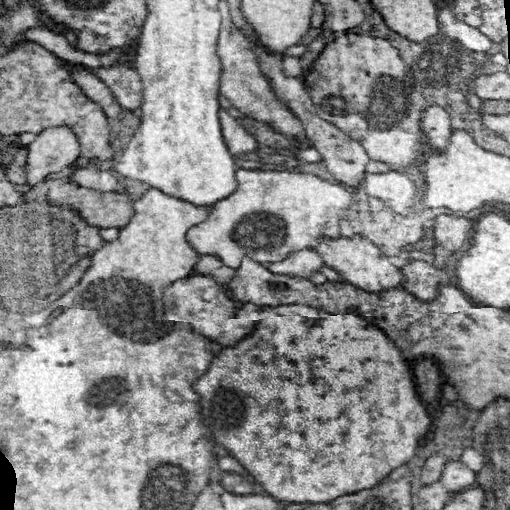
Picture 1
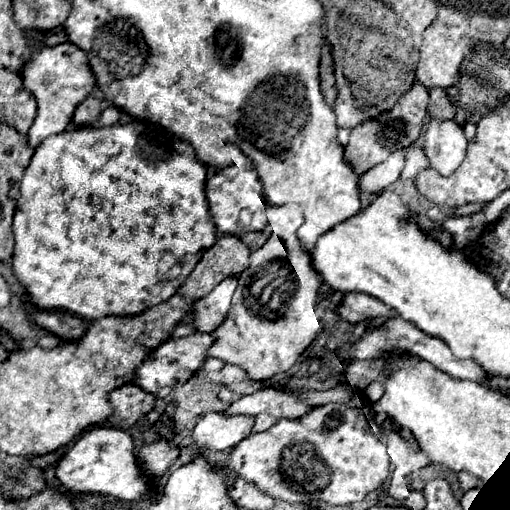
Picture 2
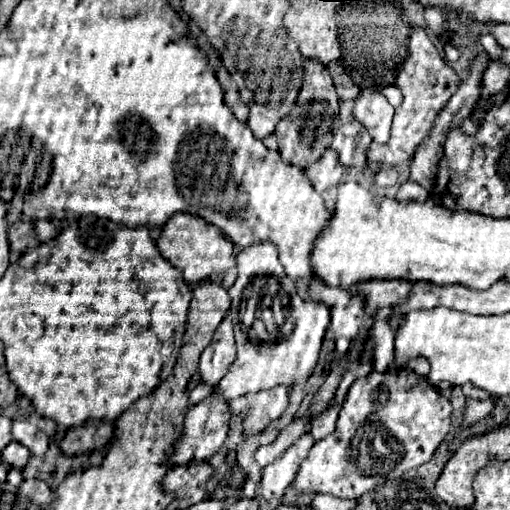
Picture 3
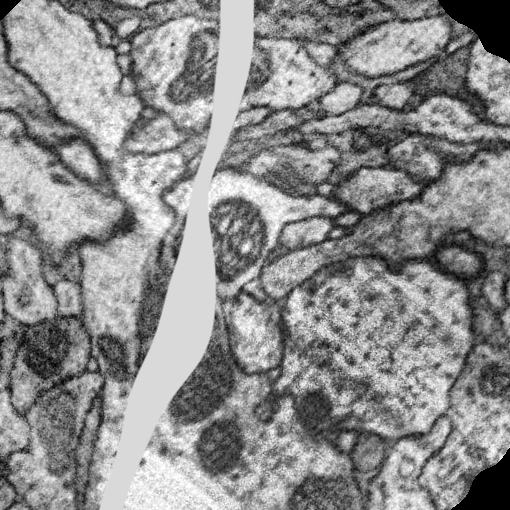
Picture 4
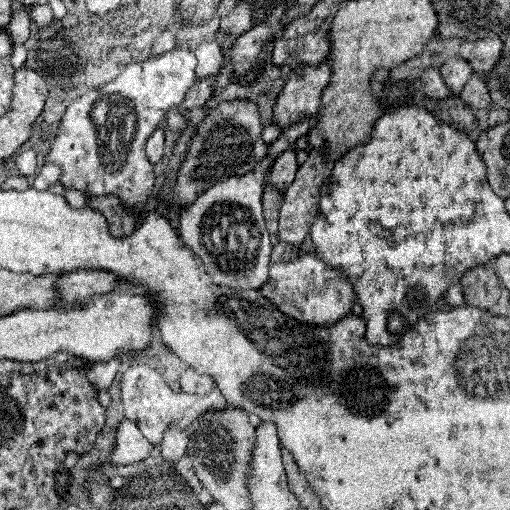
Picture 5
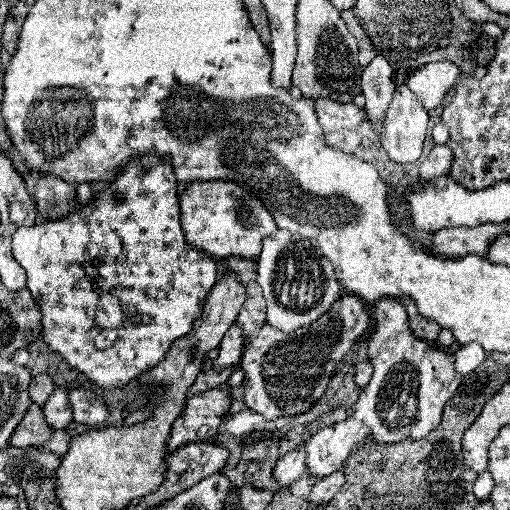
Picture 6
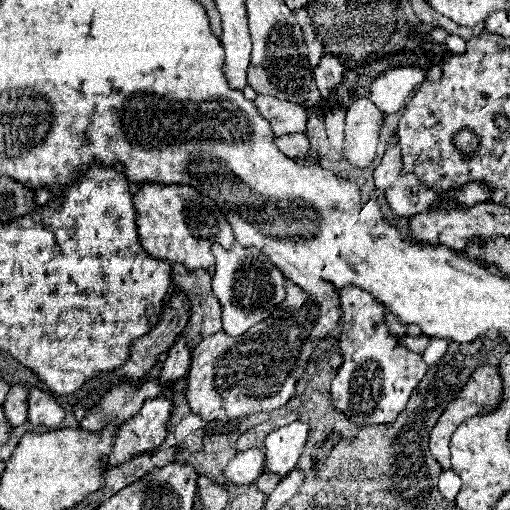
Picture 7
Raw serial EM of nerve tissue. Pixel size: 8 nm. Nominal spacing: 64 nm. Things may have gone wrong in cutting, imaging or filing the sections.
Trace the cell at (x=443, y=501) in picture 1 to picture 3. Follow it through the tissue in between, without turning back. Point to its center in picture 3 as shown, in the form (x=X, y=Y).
(x=0, y=429)

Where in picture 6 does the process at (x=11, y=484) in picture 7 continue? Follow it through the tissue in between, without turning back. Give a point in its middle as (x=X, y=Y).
(x=106, y=468)

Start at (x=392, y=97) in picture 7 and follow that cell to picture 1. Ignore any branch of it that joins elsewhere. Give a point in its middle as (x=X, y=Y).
(x=55, y=149)

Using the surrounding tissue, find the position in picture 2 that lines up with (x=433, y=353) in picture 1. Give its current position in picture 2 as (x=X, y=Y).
(x=87, y=349)

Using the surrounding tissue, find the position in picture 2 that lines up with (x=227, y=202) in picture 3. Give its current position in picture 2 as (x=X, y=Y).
(x=278, y=157)

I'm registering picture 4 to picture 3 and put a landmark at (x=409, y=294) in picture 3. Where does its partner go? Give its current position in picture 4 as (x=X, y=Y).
(x=77, y=146)

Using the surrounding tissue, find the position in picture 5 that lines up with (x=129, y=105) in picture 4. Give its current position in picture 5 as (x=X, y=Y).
(x=88, y=211)

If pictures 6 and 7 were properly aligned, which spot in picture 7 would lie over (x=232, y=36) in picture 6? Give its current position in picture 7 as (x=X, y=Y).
(x=188, y=40)

